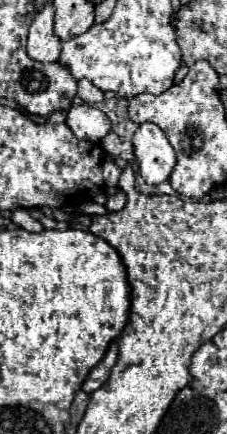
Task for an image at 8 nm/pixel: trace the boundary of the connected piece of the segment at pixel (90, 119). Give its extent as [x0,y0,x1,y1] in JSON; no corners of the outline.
[66,105,110,143]

